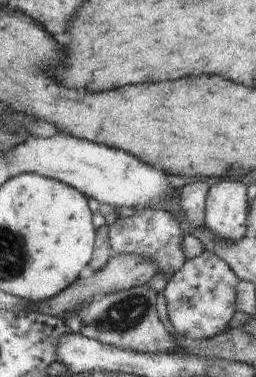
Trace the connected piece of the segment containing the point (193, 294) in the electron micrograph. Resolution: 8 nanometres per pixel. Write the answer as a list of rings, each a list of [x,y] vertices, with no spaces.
[[[202,251],[177,269],[162,291],[167,305],[171,329],[191,340],[211,339],[228,329],[228,323],[237,312],[237,285],[239,277],[217,255]]]

